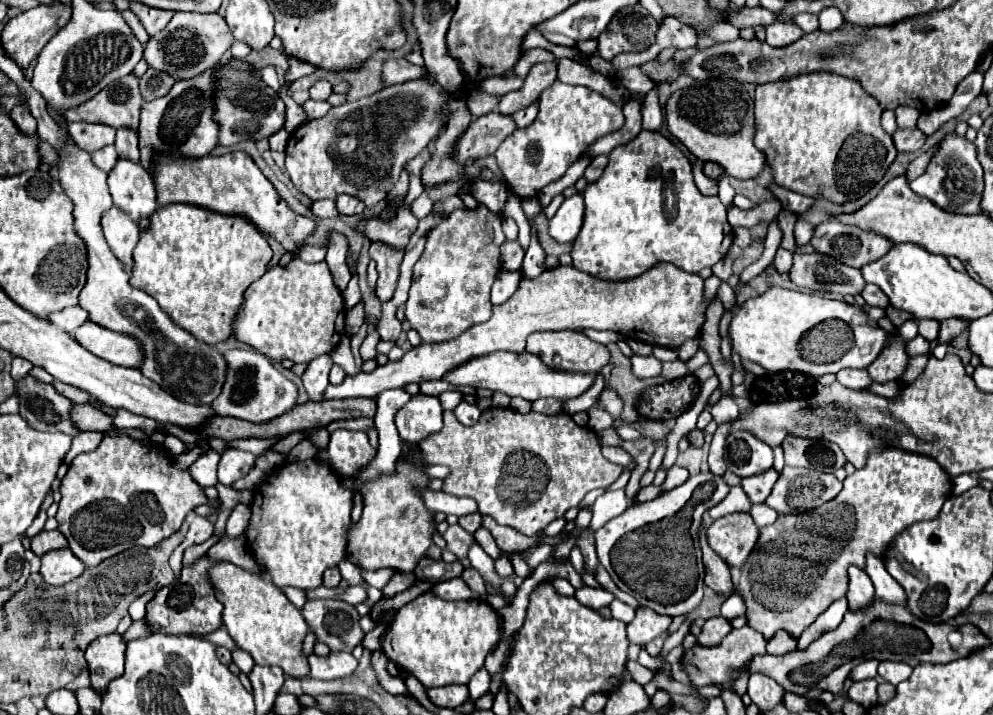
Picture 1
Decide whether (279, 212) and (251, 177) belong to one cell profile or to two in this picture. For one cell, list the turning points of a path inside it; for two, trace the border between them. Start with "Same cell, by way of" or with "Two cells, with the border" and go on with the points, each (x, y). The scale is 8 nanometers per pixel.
Same cell, by way of (283, 215), (278, 222)

